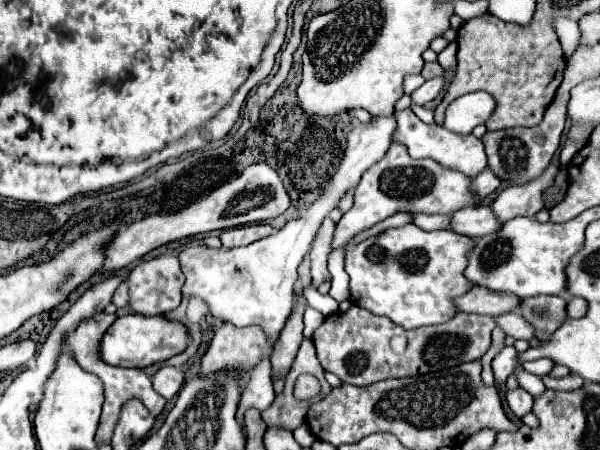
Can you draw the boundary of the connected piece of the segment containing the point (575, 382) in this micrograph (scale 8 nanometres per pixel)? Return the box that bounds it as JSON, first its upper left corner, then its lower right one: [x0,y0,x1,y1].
[543,377,583,391]

